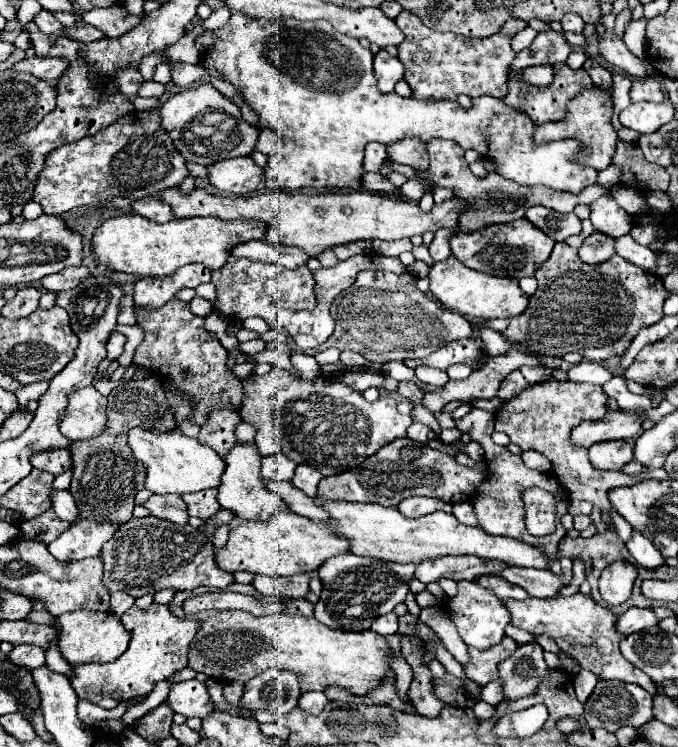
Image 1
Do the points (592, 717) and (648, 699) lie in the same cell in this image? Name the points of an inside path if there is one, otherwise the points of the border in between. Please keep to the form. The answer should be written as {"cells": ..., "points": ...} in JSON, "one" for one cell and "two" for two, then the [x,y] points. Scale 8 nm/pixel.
{"cells":"one","points":[[628,709]]}

